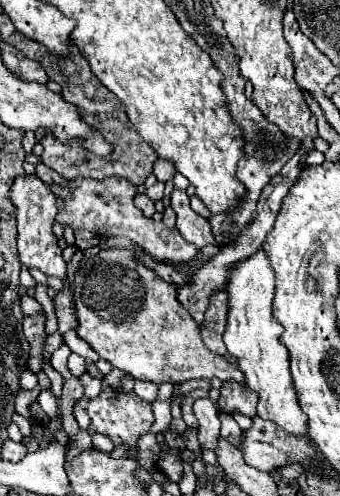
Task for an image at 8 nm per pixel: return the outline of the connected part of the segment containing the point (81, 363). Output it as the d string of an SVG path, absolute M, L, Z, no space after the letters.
M71 352L67 365L69 366L69 370L71 370L73 376L80 377L87 372L87 368L85 368L85 358L81 358L81 356L75 354L75 352Z

